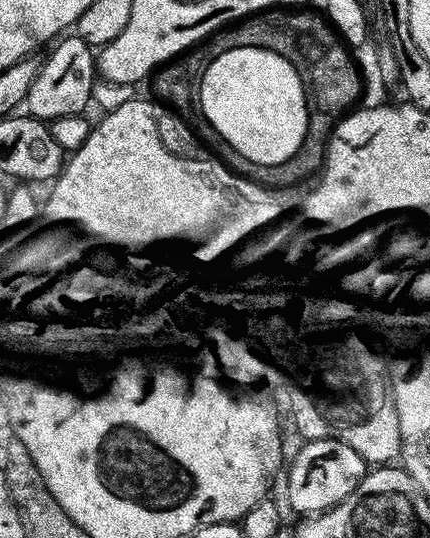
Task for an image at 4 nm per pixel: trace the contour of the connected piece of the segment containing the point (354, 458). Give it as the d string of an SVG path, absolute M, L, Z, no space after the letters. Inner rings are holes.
M334 438L309 440L302 444L287 474L287 500L300 516L316 516L332 510L359 488L367 473L367 463L349 444Z

